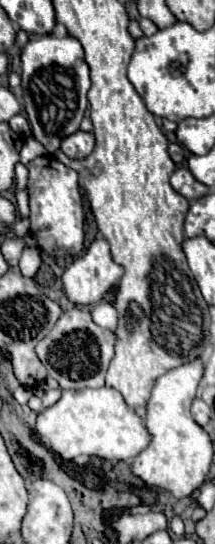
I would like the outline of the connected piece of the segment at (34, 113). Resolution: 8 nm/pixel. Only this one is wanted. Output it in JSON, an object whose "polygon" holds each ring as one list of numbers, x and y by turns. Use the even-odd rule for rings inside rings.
{"polygon":[[53,35,33,37,21,51,21,87,23,87,23,107,31,125,31,137,37,139,47,153,55,153,61,141,75,131,87,109,87,91,91,87,89,67,83,59,81,43,67,35,57,39]]}

